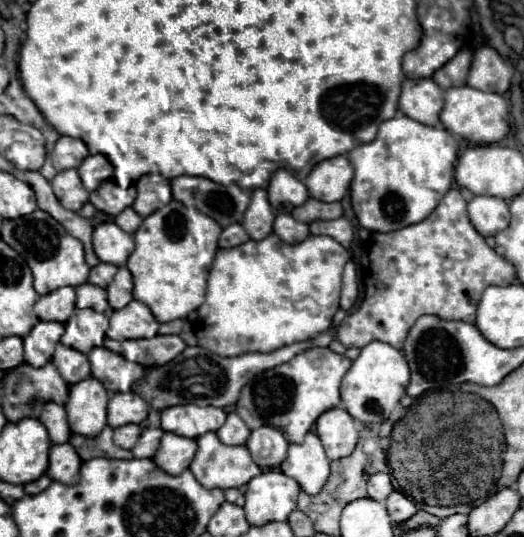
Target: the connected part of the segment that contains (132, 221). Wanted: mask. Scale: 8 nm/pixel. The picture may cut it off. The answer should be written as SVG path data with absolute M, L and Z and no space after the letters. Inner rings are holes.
M125 208L119 216L115 216L115 224L119 224L119 228L123 228L129 234L135 234L135 228L139 228L141 222L143 218L133 208Z

